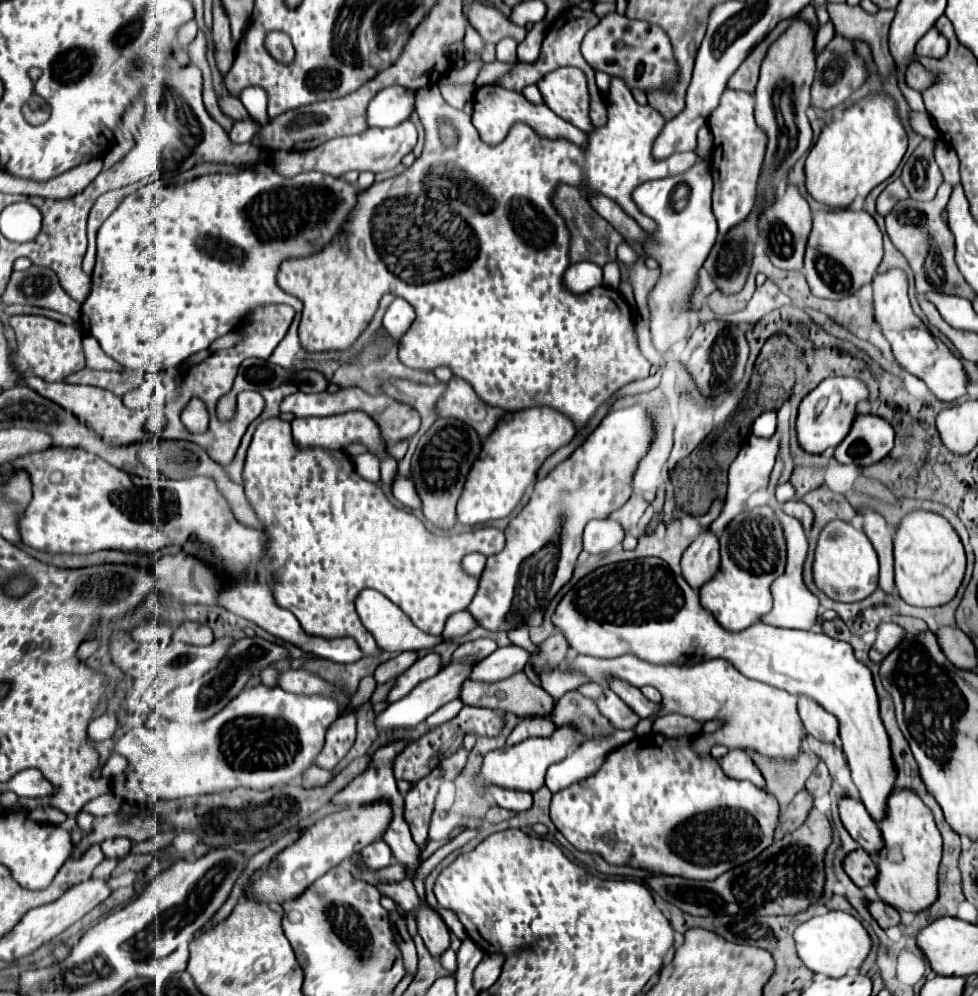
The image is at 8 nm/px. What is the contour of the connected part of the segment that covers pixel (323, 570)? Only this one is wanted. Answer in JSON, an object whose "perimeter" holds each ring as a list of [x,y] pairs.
{"perimeter":[[[279,417],[259,423],[247,451],[243,479],[245,495],[269,535],[269,557],[259,565],[259,571],[273,581],[277,603],[297,617],[307,635],[323,639],[353,637],[367,657],[379,655],[381,651],[355,611],[355,599],[363,589],[383,593],[399,605],[421,631],[441,635],[445,621],[453,613],[467,609],[477,591],[479,581],[463,571],[461,559],[471,553],[471,549],[491,555],[505,547],[505,535],[495,527],[481,527],[457,535],[433,535],[413,513],[397,509],[377,483],[359,477],[345,451],[297,449],[297,445],[293,445],[291,425]]]}

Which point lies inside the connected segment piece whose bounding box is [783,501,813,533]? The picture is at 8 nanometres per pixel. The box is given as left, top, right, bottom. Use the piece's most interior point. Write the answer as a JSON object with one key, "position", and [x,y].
{"position":[798,509]}

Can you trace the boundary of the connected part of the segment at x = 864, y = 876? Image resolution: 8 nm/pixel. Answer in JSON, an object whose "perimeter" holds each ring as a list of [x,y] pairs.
{"perimeter":[[[863,849],[853,851],[853,853],[845,859],[845,871],[847,871],[847,875],[853,879],[853,883],[855,883],[857,887],[873,885],[873,881],[877,879],[877,865],[875,865],[875,861],[869,857],[869,853],[863,851]]]}

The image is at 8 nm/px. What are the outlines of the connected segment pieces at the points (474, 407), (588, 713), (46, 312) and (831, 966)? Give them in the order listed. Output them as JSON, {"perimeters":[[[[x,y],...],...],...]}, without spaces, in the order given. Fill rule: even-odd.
{"perimeters":[[[[453,377],[441,395],[441,401],[437,403],[437,415],[465,421],[479,433],[481,439],[485,439],[495,429],[503,409],[483,403],[467,381]]],[[[567,691],[561,699],[555,701],[551,721],[557,727],[573,725],[581,729],[585,739],[593,739],[593,737],[611,733],[611,725],[597,711],[597,705],[589,697],[583,697],[579,691]]],[[[31,265],[27,271],[13,271],[9,285],[3,293],[3,303],[5,307],[5,315],[40,315],[63,324],[73,324],[74,320],[79,319],[79,309],[81,305],[77,301],[73,301],[59,285],[55,273],[47,267],[35,267]],[[13,303],[21,303],[21,305],[13,305]],[[35,305],[35,307],[31,307]]],[[[829,911],[801,923],[795,931],[795,943],[799,959],[813,971],[827,977],[843,977],[853,969],[859,969],[871,951],[871,937],[861,921],[845,911]]]]}

